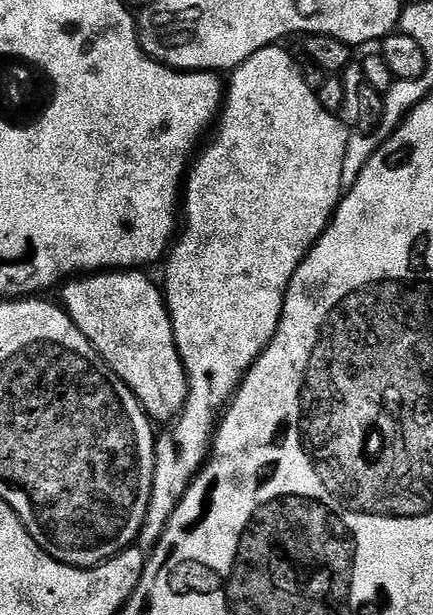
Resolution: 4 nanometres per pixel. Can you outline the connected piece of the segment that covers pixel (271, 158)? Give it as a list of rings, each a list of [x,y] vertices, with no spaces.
[[[274,44],[263,48],[259,52],[255,52],[255,56],[248,58],[242,66],[238,66],[236,70],[232,71],[230,78],[233,79],[227,82],[227,93],[223,109],[219,115],[221,131],[217,135],[214,133],[212,135],[212,138],[214,137],[213,143],[205,151],[202,149],[196,155],[191,169],[188,171],[187,181],[183,186],[183,229],[176,235],[175,241],[168,251],[167,261],[164,263],[164,266],[166,266],[163,293],[165,304],[169,307],[169,319],[175,332],[175,342],[182,360],[185,361],[185,371],[189,377],[189,404],[186,406],[184,414],[176,421],[174,426],[177,427],[170,434],[164,435],[162,433],[157,439],[151,500],[139,539],[140,549],[146,552],[151,552],[157,547],[157,541],[163,536],[163,532],[167,528],[167,520],[171,520],[179,500],[183,500],[187,488],[192,484],[193,479],[201,473],[201,467],[208,462],[213,439],[223,411],[233,401],[237,391],[241,389],[246,374],[257,362],[257,358],[264,353],[271,344],[273,337],[277,335],[277,329],[283,316],[283,304],[287,296],[287,288],[291,284],[299,264],[309,255],[310,248],[320,240],[321,233],[329,227],[329,221],[333,219],[333,212],[341,203],[343,197],[341,185],[343,184],[343,156],[349,143],[347,131],[342,126],[338,115],[327,112],[323,108],[323,104],[317,98],[315,91],[307,84],[302,67],[300,65],[297,67],[296,60],[283,47],[284,45]]]

